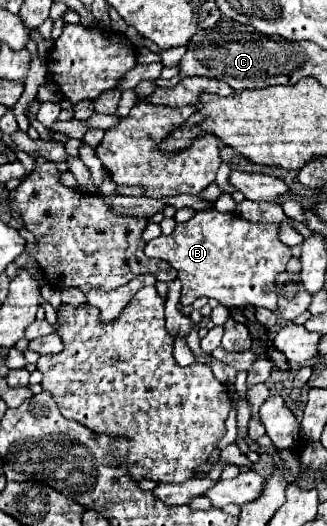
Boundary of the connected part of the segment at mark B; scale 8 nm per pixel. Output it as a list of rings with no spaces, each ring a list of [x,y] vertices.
[[[216,209],[198,211],[190,221],[178,223],[170,235],[160,235],[148,241],[148,249],[144,249],[146,257],[164,259],[176,271],[182,281],[182,299],[184,307],[192,305],[198,297],[214,297],[220,305],[238,307],[238,305],[254,305],[276,311],[276,275],[286,269],[292,253],[290,247],[278,239],[278,225],[274,223],[250,223],[242,219],[238,213],[220,213]]]

